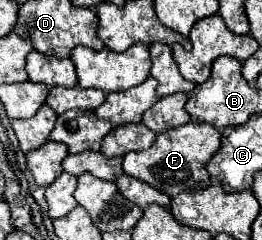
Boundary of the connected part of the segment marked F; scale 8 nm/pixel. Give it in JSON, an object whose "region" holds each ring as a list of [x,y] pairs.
{"region":[[[189,121],[187,125],[159,133],[149,149],[127,153],[123,167],[127,175],[149,183],[151,187],[167,193],[169,197],[175,197],[183,191],[211,185],[211,175],[207,173],[205,165],[211,159],[211,155],[215,155],[219,145],[221,145],[221,135],[211,123]]]}

